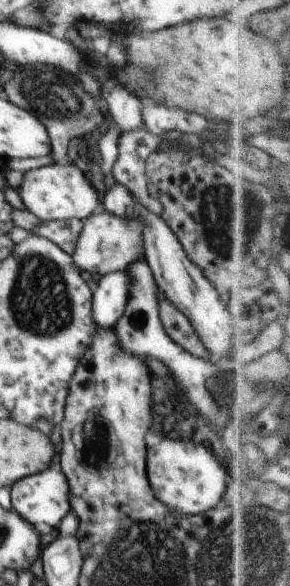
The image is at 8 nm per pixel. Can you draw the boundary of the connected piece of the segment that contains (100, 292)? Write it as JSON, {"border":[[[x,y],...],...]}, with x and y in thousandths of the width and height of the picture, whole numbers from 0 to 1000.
{"border":[[[438,462],[348,471],[321,498],[317,538],[331,560],[383,560],[438,526],[452,474]]]}

